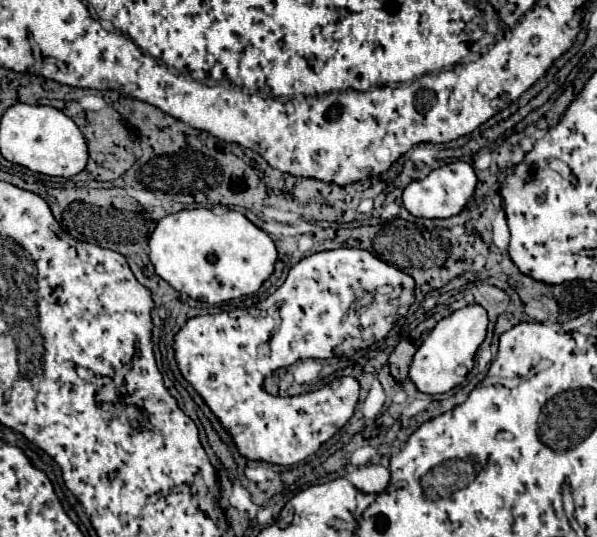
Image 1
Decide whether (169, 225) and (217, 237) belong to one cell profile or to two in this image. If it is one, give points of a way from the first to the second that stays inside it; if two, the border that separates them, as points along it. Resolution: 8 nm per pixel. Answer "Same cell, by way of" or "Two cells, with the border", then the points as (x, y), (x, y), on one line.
Same cell, by way of (193, 230)

